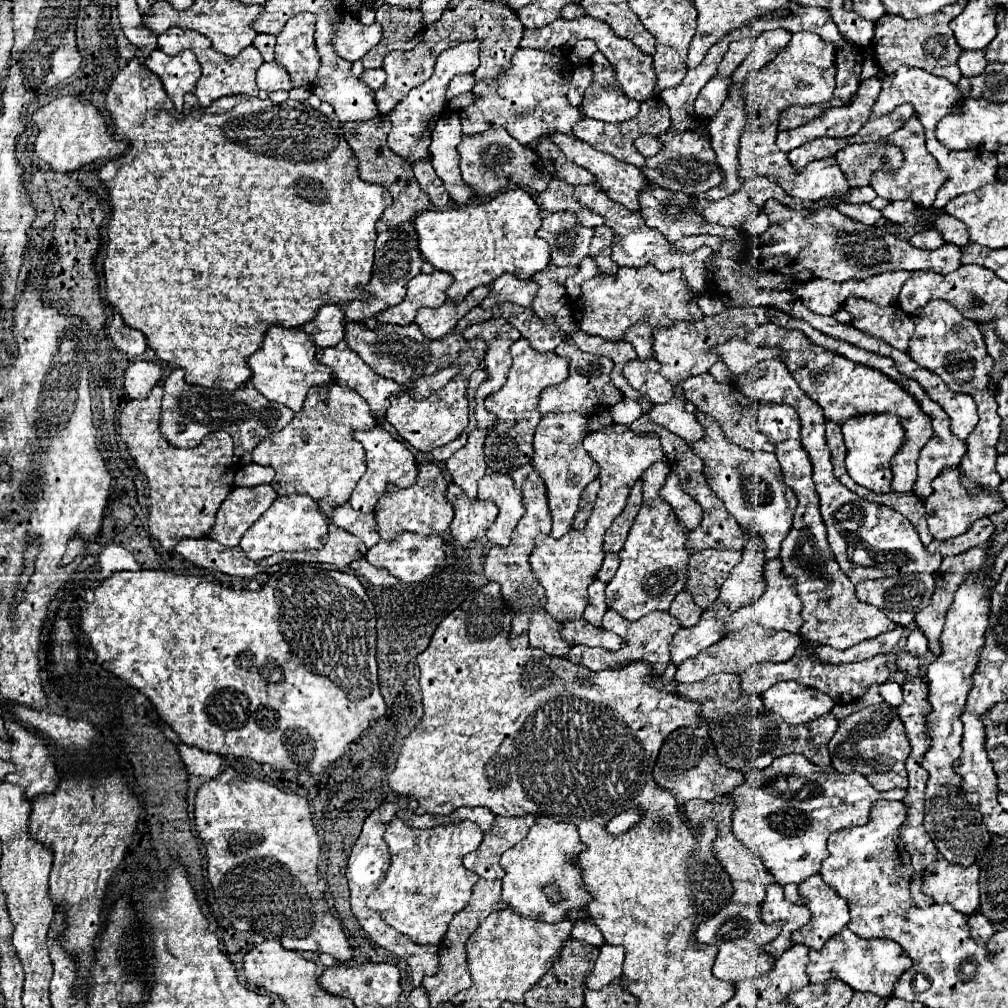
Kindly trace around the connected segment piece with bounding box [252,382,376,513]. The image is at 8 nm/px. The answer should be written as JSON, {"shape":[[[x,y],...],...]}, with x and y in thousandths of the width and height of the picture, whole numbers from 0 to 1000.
{"shape":[[[327,379],[323,383],[327,395],[317,395],[317,385],[310,383],[302,407],[298,407],[298,415],[290,415],[286,421],[286,429],[264,433],[250,446],[250,456],[254,460],[264,460],[274,466],[270,476],[270,484],[278,492],[286,490],[306,490],[313,496],[319,509],[329,509],[333,502],[343,499],[353,478],[359,474],[361,460],[361,444],[349,435],[351,427],[367,427],[373,423],[373,417],[367,411],[365,401],[357,391]]]}

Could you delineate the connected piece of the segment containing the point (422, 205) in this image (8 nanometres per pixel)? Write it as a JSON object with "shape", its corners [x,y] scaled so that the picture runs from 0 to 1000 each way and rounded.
{"shape":[[[375,113],[363,121],[343,121],[339,125],[339,131],[341,131],[341,137],[351,151],[353,161],[355,161],[357,177],[367,181],[367,183],[381,185],[391,196],[389,204],[383,206],[379,216],[377,216],[379,226],[397,226],[397,224],[405,222],[409,216],[413,216],[417,210],[427,206],[427,196],[423,190],[417,188],[417,183],[415,183],[411,169],[409,169],[409,163],[403,161],[401,157],[397,157],[395,153],[391,153],[383,143],[387,123],[385,123],[385,117],[381,113]]]}

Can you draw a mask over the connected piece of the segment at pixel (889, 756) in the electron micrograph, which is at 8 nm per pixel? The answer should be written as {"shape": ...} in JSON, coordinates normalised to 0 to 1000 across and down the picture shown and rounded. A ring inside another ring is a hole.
{"shape":[[[877,696],[857,702],[855,706],[849,706],[841,710],[837,716],[833,716],[829,728],[821,738],[821,744],[825,750],[825,760],[831,766],[837,766],[837,768],[853,766],[855,770],[861,772],[861,776],[869,784],[901,782],[901,766],[897,762],[897,756],[905,740],[899,730],[897,718],[889,708],[889,702]]]}

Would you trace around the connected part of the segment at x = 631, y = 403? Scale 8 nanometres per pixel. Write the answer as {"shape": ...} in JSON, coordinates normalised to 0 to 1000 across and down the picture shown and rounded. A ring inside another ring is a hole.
{"shape":[[[621,393],[603,407],[611,421],[621,421],[621,423],[625,423],[629,417],[633,417],[637,413],[637,403],[633,401],[633,397],[627,397]]]}

